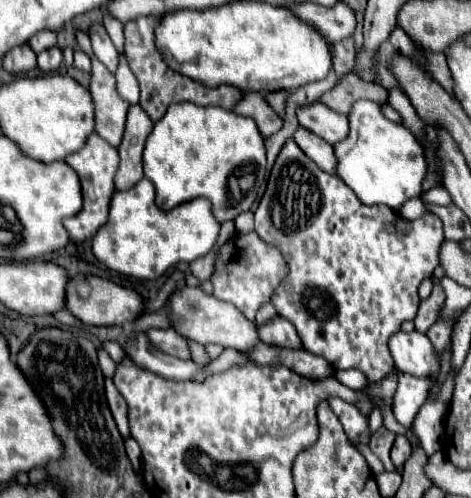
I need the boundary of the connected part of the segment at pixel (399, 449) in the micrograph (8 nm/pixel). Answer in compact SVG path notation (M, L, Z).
M397 435L395 445L393 445L393 449L391 449L391 461L393 461L393 465L395 465L395 467L401 467L401 465L405 463L405 459L409 459L411 451L413 451L413 449L411 449L409 439L407 439L405 435Z

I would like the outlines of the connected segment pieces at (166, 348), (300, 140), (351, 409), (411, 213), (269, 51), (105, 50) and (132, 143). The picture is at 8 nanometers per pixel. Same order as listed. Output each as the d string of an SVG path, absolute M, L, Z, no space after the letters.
M149 329L147 337L149 337L151 345L157 347L159 351L169 353L169 355L179 357L179 359L191 359L189 347L187 347L185 339L181 335L177 335L177 331L173 331L173 329L165 329L165 331L163 329Z
M299 129L293 137L297 141L297 145L303 149L303 153L315 161L323 171L327 173L337 173L337 157L333 157L333 145L329 145L327 141L323 141L321 137L313 135L309 129Z
M331 397L329 399L329 405L333 407L335 415L339 417L341 425L345 427L347 435L351 441L355 443L363 443L363 445L369 445L371 441L371 435L369 435L369 425L367 425L367 415L361 413L355 405L339 399L339 397Z
M417 197L417 199L409 199L401 209L399 209L399 213L405 217L405 219L421 219L421 215L427 215L427 213L431 213L427 207L425 207L425 203Z
M233 1L221 7L207 7L205 11L197 9L181 9L167 13L157 25L157 49L175 71L205 83L209 87L233 85L243 91L279 91L301 87L305 81L325 79L329 75L329 67L333 67L333 49L331 43L313 27L305 27L305 23L297 23L297 15L287 7L269 5L263 1Z
M93 23L89 27L89 37L91 37L91 45L93 45L93 53L97 55L97 59L101 59L101 63L115 73L117 69L117 49L113 45L113 41L109 39L103 23Z
M131 105L123 143L119 147L121 165L115 175L117 189L129 189L143 179L143 147L151 129L153 121L149 119L149 115L145 115L145 111L141 111L141 105Z

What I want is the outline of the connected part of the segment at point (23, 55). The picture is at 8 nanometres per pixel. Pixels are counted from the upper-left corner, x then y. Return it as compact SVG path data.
M25 43L21 47L11 49L5 59L3 59L3 69L17 75L17 73L27 73L37 69L37 59L35 59L35 51Z

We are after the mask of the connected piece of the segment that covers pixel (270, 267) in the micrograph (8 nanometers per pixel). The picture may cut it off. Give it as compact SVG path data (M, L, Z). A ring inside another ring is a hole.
M255 231L237 233L229 241L225 241L215 257L215 267L211 275L211 283L215 287L215 297L227 303L233 303L247 319L255 319L259 307L271 303L273 291L285 279L287 263L285 257L277 251L277 247L265 243Z

